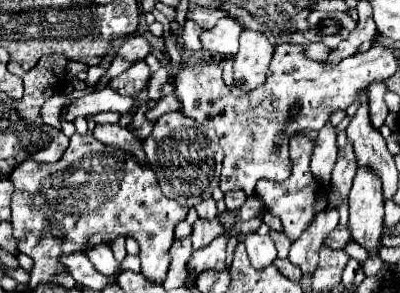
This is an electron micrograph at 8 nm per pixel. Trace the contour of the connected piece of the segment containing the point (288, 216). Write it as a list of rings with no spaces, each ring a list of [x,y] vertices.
[[[297,133],[289,141],[289,157],[291,157],[291,165],[293,165],[293,171],[291,171],[289,179],[285,179],[283,183],[259,181],[257,187],[255,187],[255,193],[263,199],[265,207],[269,209],[269,213],[273,213],[275,217],[281,219],[283,232],[290,241],[298,239],[305,229],[311,225],[313,217],[327,209],[327,191],[317,181],[317,177],[313,177],[313,173],[309,169],[311,151],[313,151],[313,141],[303,137],[301,133]]]

